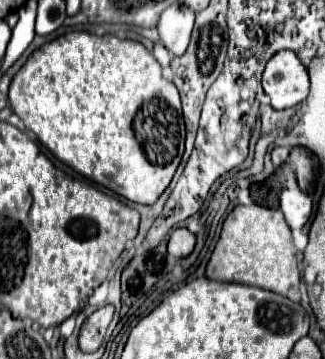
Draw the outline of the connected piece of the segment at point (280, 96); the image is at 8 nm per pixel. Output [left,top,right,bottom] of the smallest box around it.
[262,50,308,110]

